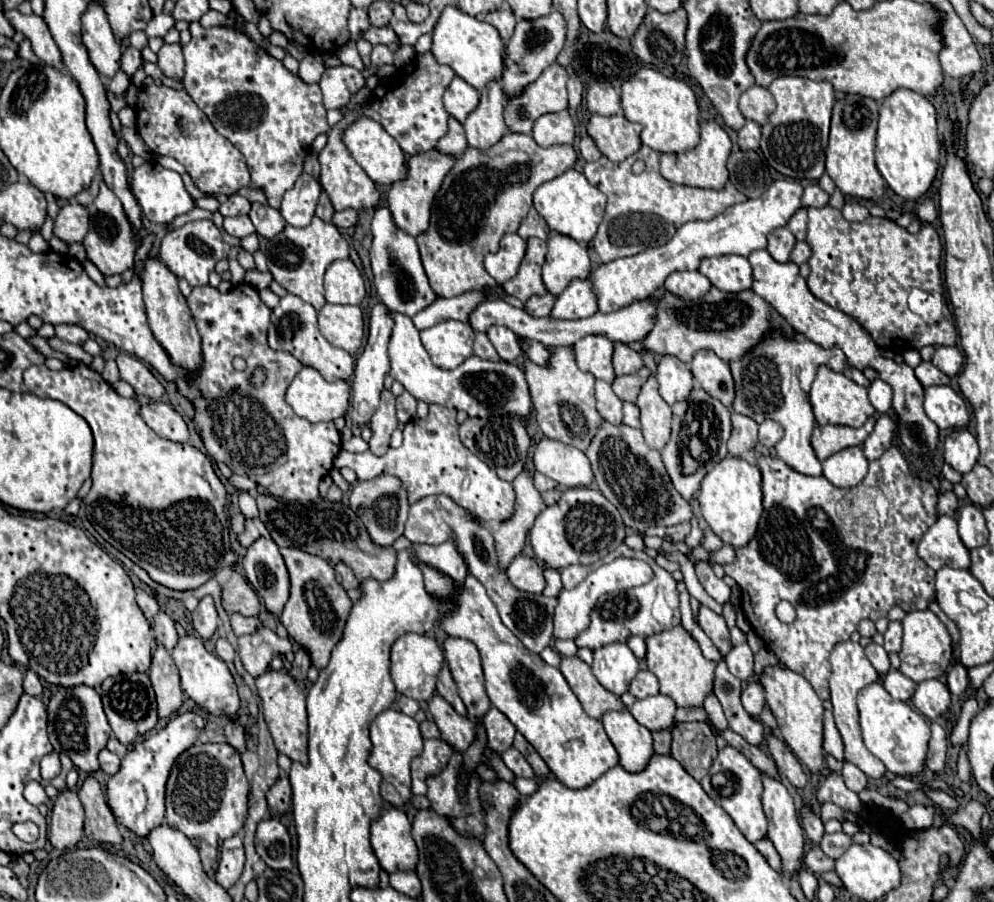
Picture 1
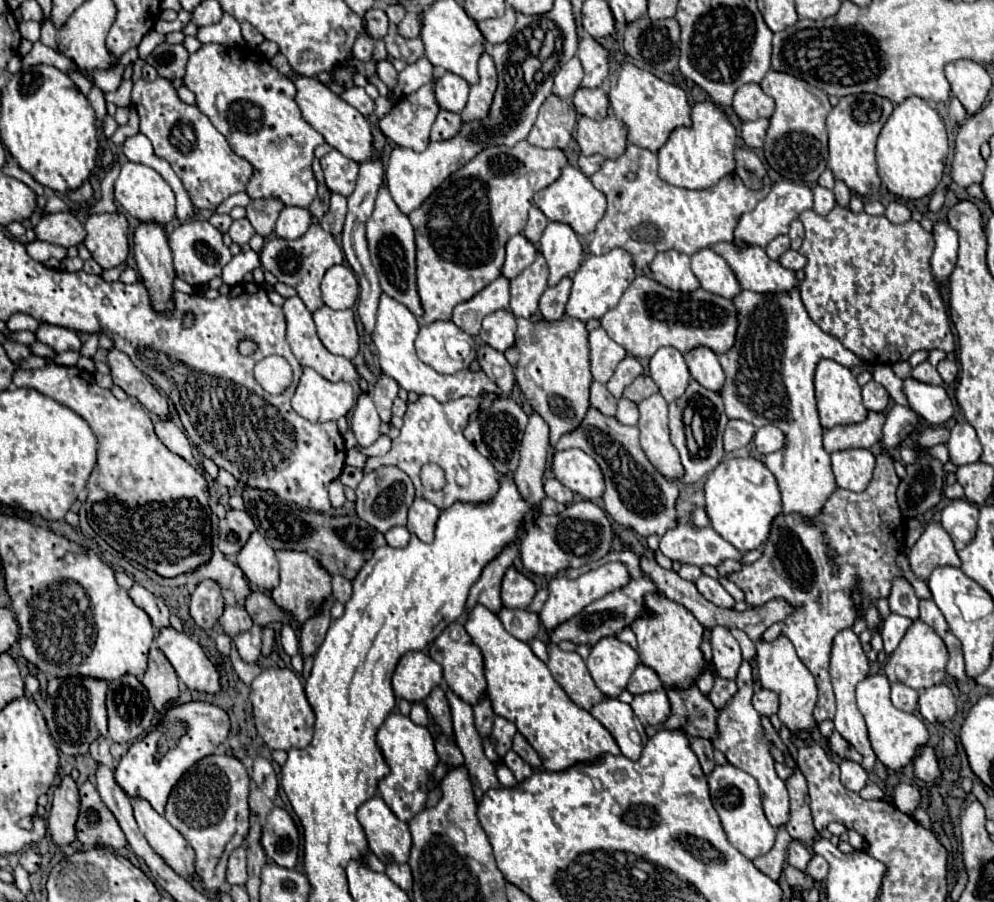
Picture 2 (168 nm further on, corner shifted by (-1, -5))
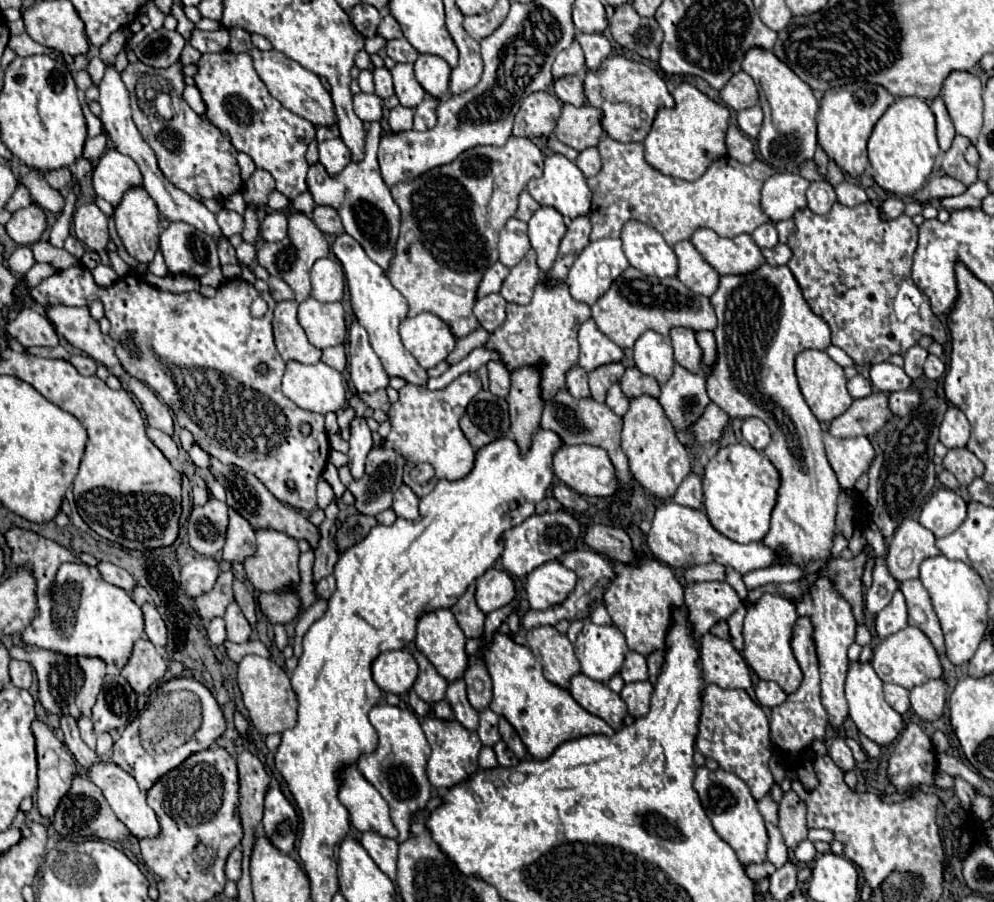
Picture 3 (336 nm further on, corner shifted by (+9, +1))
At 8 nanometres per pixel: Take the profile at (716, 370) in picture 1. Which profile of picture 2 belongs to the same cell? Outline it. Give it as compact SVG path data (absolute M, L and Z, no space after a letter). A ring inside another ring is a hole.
M697 346L685 354L685 362L689 366L691 376L701 386L705 386L707 390L713 390L713 392L719 392L723 388L725 374L723 374L723 368L713 350L709 350L705 346Z

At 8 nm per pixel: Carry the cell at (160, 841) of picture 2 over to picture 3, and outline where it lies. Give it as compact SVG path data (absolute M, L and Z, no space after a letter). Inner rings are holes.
M105 760L93 768L87 770L87 776L93 784L97 784L103 792L103 796L107 798L111 810L117 814L117 818L129 828L129 832L143 840L143 838L157 838L161 834L161 826L157 822L157 816L153 812L153 808L147 804L147 798L145 794L139 790L135 778L131 774L127 774L125 770L121 770L117 764L113 764L111 760Z

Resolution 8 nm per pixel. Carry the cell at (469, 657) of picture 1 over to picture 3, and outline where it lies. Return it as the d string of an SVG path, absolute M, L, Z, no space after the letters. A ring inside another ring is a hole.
M433 610L419 618L415 646L419 652L423 652L427 656L427 660L435 666L435 670L447 682L455 682L455 680L463 678L463 674L467 670L469 656L465 652L465 640L467 638L463 636L463 630L459 628L459 624L455 624L455 616L451 616L451 610Z

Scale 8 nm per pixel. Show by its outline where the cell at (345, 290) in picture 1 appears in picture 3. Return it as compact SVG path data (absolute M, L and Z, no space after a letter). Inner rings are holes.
M321 258L311 268L311 296L319 302L341 302L345 294L345 274L337 260Z

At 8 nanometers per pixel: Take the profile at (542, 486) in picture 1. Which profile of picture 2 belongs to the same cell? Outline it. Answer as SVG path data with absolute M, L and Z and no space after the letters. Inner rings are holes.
M551 478L551 480L545 482L545 492L547 492L549 498L553 498L553 500L557 500L557 502L561 502L561 504L571 504L573 498L575 498L575 494L573 494L569 488L565 488L565 486L563 486L559 480L555 480L555 478Z

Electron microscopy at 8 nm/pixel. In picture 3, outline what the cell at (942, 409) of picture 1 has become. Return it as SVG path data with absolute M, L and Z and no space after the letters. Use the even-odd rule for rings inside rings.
M881 362L871 366L871 384L881 392L899 392L913 388L913 380L905 374L903 368L893 366L889 362Z

